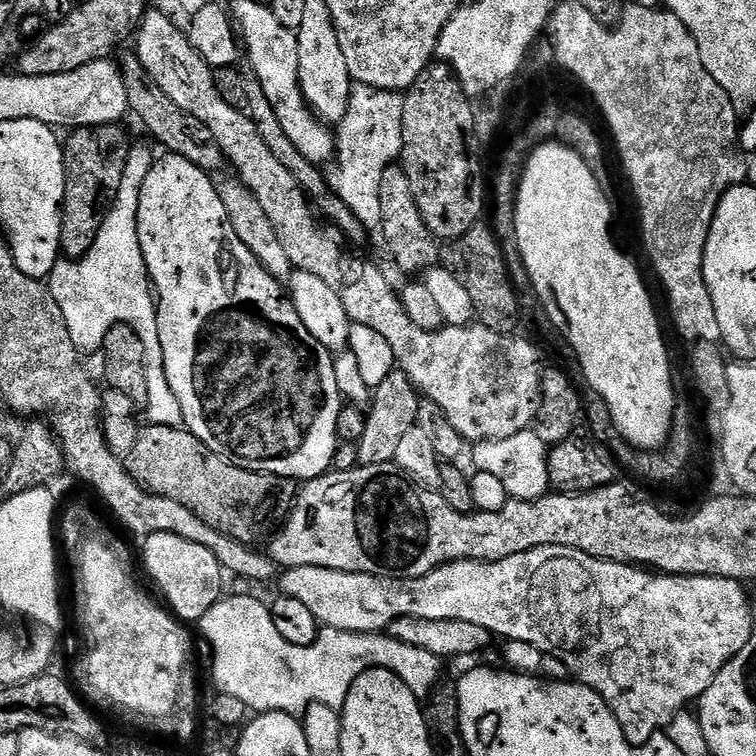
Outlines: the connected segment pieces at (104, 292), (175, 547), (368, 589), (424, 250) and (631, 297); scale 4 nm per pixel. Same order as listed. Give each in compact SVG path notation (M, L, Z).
M136 143L129 147L122 186L108 208L94 244L81 260L58 260L46 283L55 304L62 310L70 340L81 355L101 351L106 334L115 325L126 324L134 330L145 347L147 402L144 411L148 416L147 421L154 425L179 428L184 423L182 408L166 379L155 293L137 230L138 198L141 196L142 183L155 161L155 155L152 156L148 147Z
M150 534L143 537L142 544L144 568L148 571L149 578L160 587L165 600L163 603L181 621L200 621L206 610L213 608L222 599L220 587L226 581L226 576L218 558L214 558L214 554L206 550L206 546L198 546L198 542L189 542L187 538L178 538L178 534Z
M542 546L522 554L507 556L501 560L485 562L482 560L459 560L453 564L444 564L434 569L430 574L419 576L416 580L405 580L394 576L371 576L357 572L343 572L342 570L326 570L318 566L302 566L289 568L279 577L279 591L290 598L298 598L314 614L325 628L337 628L343 632L374 632L383 633L388 625L398 618L426 618L427 620L457 620L458 622L472 622L474 626L482 626L493 637L504 636L505 641L517 640L528 642L537 647L545 656L560 659L569 677L573 681L585 684L590 690L604 699L606 706L611 709L617 719L623 719L624 712L628 714L630 724L625 725L625 735L629 744L641 745L650 737L667 729L668 723L689 706L695 705L700 696L714 682L714 678L728 663L738 655L750 642L754 634L752 628L752 612L748 609L748 596L744 593L745 585L739 580L718 578L717 576L670 576L667 574L653 574L640 566L630 564L615 564L613 560L599 560L590 554L582 554L582 550L574 550L570 546Z
M393 164L384 171L380 185L380 205L380 234L388 239L388 248L397 266L406 274L417 275L435 267L440 260L440 250L435 237L429 234L428 227L422 221L417 203L410 191L410 180L406 178L401 165Z
M544 142L541 148L533 147L520 174L520 185L516 191L516 237L518 238L518 250L522 254L522 263L530 274L532 283L531 291L536 292L548 320L568 339L580 368L584 371L587 387L592 388L606 402L608 412L612 415L614 426L622 434L622 438L628 443L639 448L641 452L655 452L661 446L669 443L672 434L672 425L676 419L676 388L672 385L672 364L668 361L668 348L664 345L664 332L660 329L660 320L656 317L656 308L652 305L652 296L644 285L638 269L632 265L628 256L620 253L618 245L612 241L612 208L604 197L605 189L594 178L590 166L578 158L573 148L567 148L559 142Z

